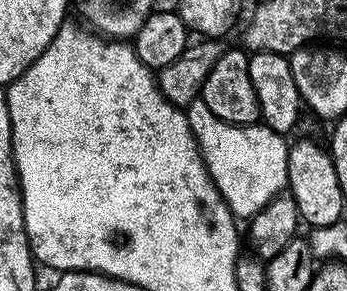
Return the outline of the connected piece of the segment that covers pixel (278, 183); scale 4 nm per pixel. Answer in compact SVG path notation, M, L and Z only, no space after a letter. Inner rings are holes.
M196 100L188 107L191 126L199 127L196 136L200 142L200 152L210 172L219 195L235 218L253 218L263 208L271 204L287 188L288 155L290 145L283 134L272 131L267 125L230 125L221 121L202 100Z

